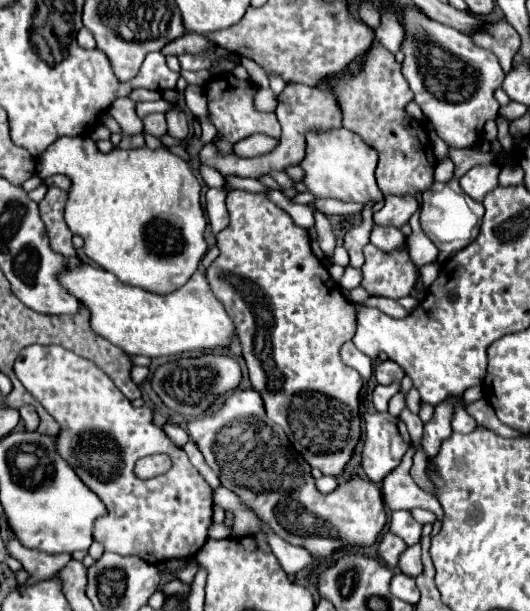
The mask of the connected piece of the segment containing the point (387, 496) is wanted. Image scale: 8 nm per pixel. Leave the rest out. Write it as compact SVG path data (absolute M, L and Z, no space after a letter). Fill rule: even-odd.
M410 446L400 466L392 470L382 480L382 496L390 510L410 510L410 508L426 508L442 520L442 506L430 492L422 490L410 476L410 468L413 464L415 450Z

